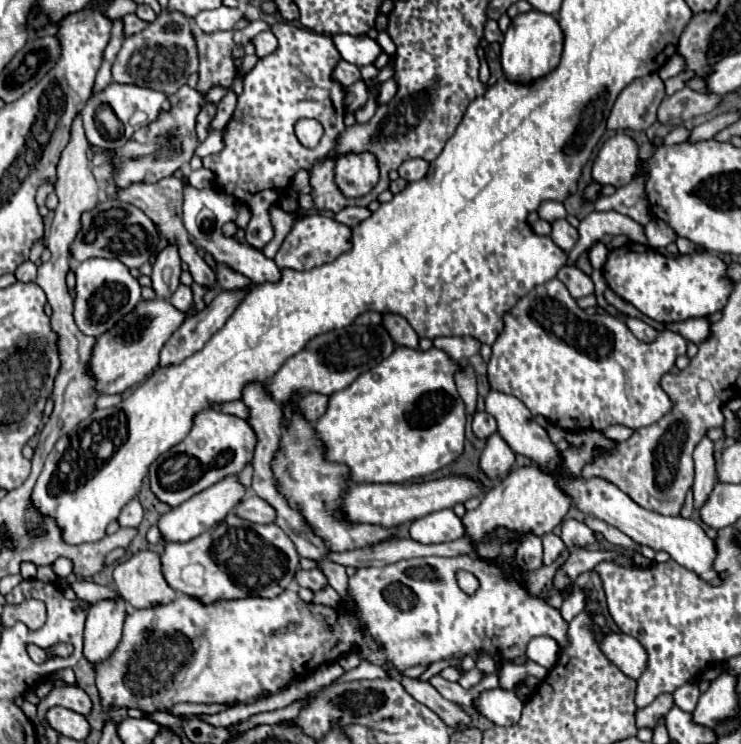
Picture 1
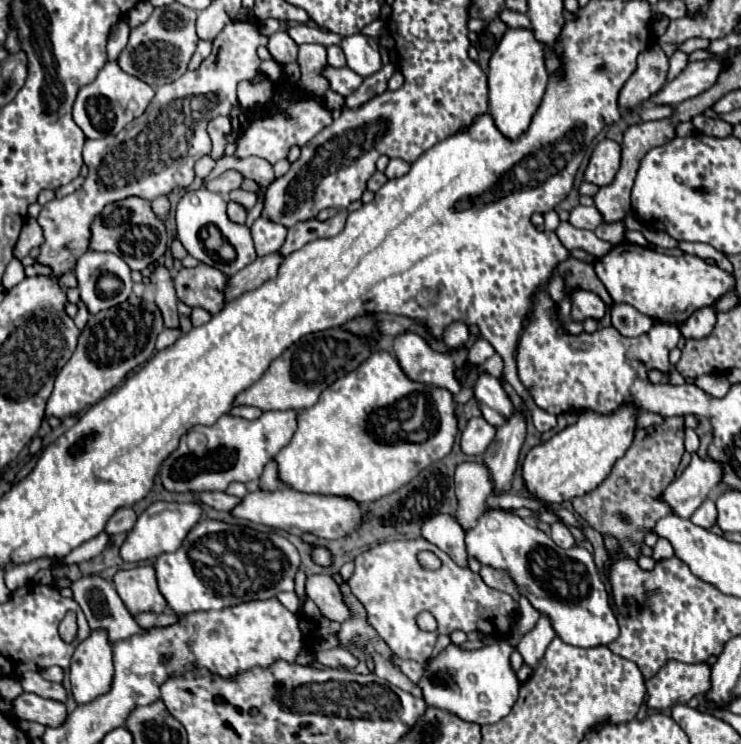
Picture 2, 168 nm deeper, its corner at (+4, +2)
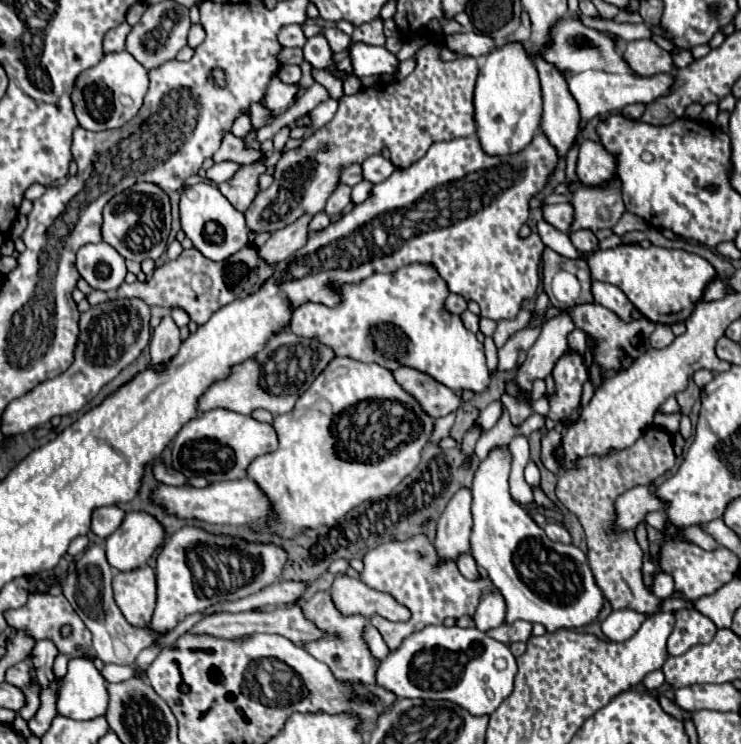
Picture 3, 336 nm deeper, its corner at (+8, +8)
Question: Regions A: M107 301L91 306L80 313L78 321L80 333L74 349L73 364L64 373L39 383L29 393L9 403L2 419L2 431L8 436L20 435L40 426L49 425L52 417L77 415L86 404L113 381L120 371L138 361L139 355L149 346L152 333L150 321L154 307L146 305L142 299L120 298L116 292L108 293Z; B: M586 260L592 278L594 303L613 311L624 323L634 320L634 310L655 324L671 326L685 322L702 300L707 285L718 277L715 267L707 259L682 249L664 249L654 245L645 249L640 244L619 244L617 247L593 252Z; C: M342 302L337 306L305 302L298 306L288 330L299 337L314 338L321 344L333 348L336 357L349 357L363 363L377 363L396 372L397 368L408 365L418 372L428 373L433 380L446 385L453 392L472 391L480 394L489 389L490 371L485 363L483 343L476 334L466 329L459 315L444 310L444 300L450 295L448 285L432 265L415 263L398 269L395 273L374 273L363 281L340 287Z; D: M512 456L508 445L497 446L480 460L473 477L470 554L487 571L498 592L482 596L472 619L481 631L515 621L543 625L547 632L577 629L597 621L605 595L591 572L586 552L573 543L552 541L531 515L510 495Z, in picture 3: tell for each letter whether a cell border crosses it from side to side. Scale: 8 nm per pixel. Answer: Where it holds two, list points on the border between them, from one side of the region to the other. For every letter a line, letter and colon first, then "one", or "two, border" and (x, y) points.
A: one
B: two, border (592, 280), (614, 284), (636, 309)
C: one
D: two, border (498, 592), (505, 601), (504, 623)

